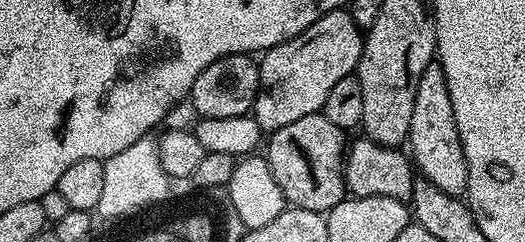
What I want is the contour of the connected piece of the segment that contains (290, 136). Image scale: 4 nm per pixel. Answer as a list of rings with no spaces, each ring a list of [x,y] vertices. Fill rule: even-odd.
[[[322,113],[299,117],[299,121],[291,121],[291,125],[283,125],[283,129],[268,136],[269,148],[263,151],[263,157],[269,162],[286,204],[327,213],[346,198],[343,174],[343,156],[347,150],[345,137],[346,132]]]

